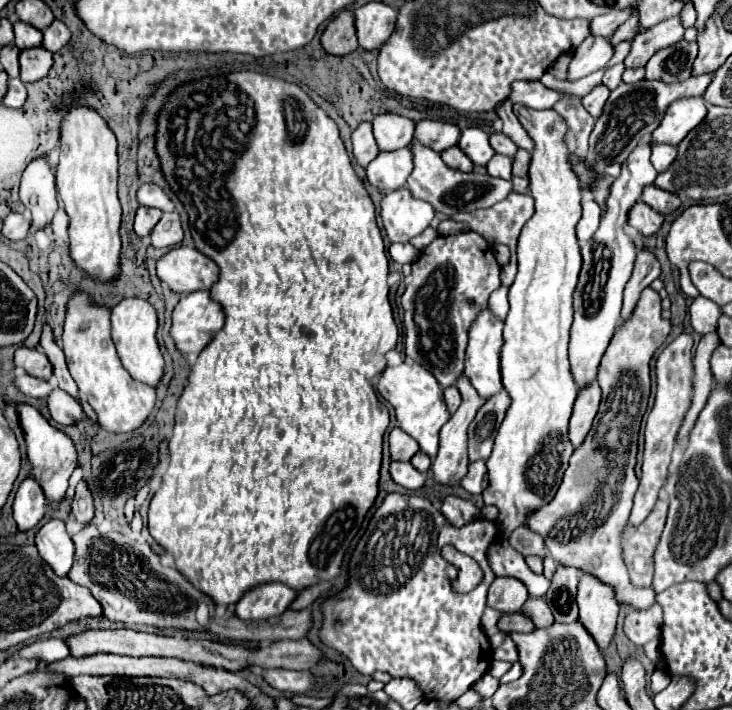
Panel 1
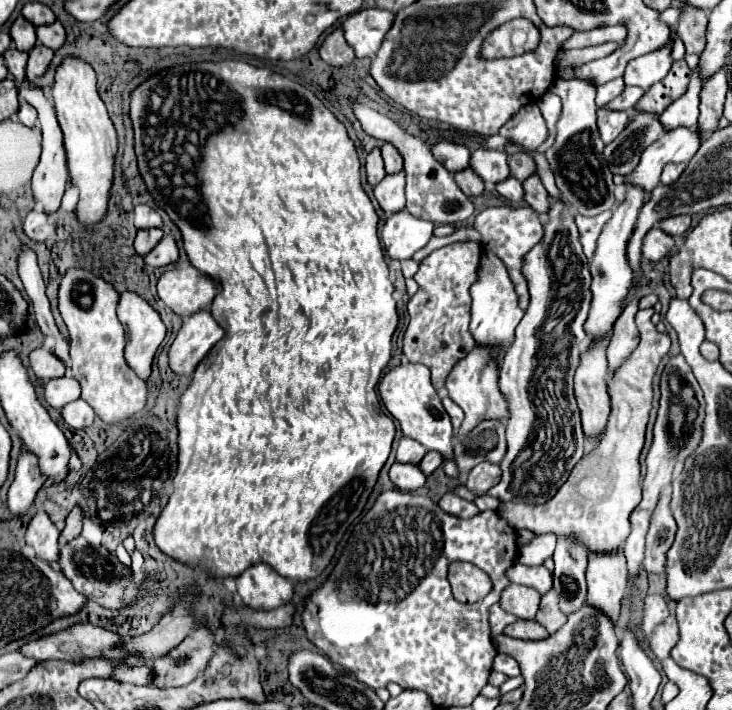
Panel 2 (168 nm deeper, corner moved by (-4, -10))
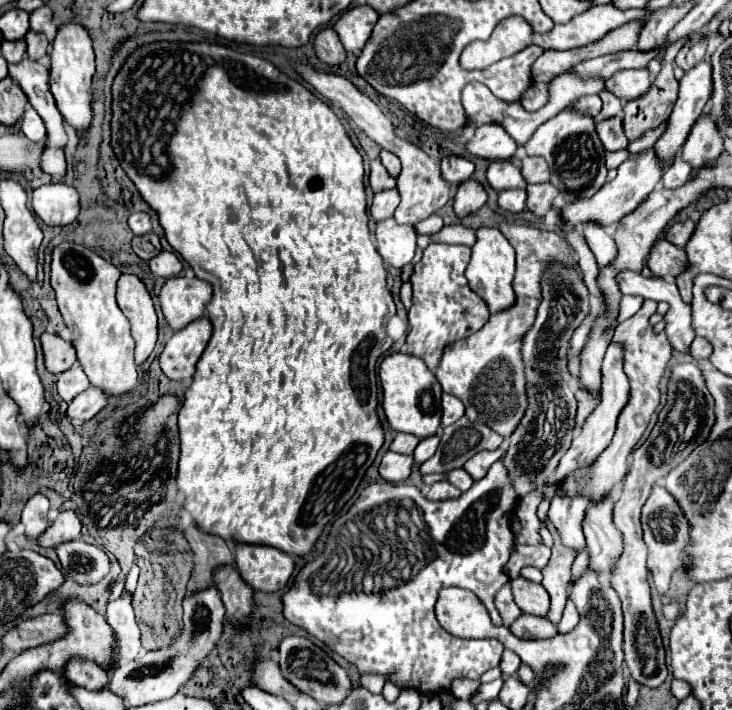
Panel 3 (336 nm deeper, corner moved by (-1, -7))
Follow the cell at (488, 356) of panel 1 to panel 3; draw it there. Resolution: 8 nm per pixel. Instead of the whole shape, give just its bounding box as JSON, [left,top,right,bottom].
[465,227,515,313]

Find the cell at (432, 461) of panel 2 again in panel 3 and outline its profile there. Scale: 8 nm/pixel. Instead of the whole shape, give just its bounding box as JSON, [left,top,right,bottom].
[413,435,439,465]

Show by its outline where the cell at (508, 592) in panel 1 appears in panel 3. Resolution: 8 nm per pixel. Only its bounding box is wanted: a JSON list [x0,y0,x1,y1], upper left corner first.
[513,579,549,615]

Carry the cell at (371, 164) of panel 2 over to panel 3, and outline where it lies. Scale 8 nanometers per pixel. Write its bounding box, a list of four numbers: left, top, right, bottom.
[369,159,397,193]

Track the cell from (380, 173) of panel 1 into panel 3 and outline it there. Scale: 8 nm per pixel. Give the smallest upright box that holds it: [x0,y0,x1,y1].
[369,189,399,223]

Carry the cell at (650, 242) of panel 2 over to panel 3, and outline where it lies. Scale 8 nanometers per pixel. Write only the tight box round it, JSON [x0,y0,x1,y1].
[647,241,689,277]

